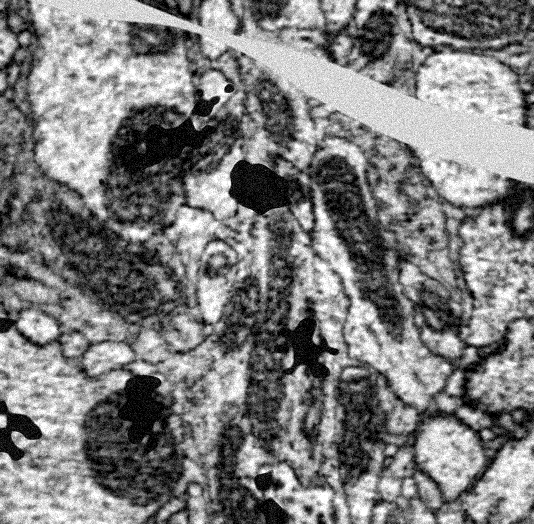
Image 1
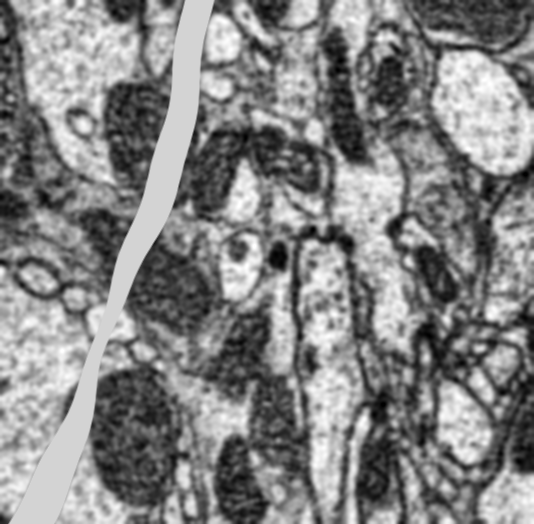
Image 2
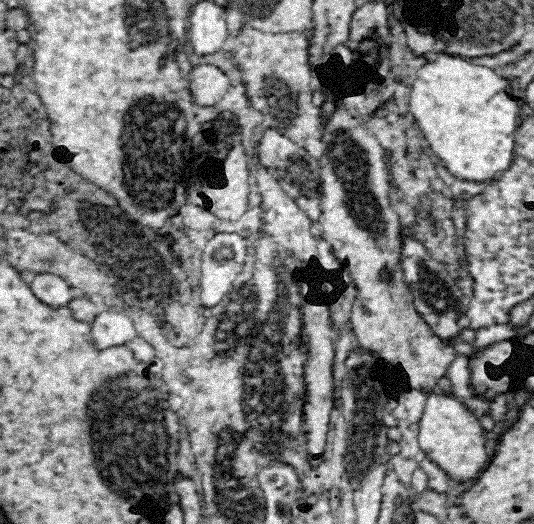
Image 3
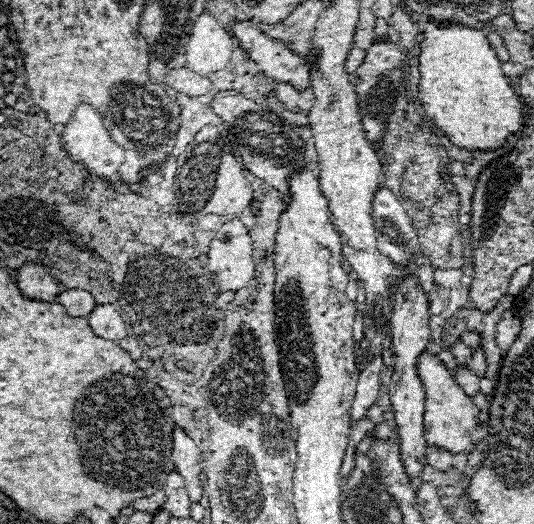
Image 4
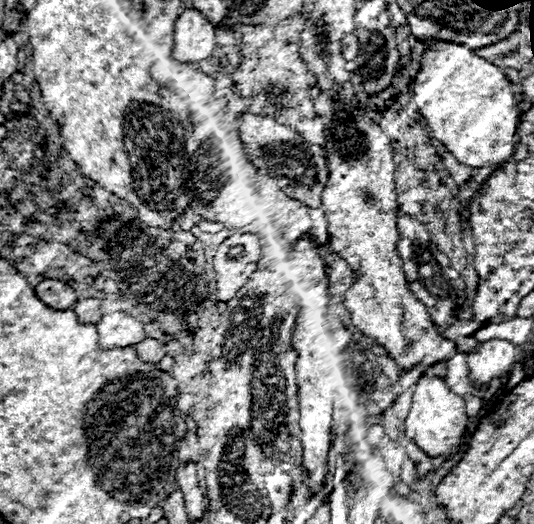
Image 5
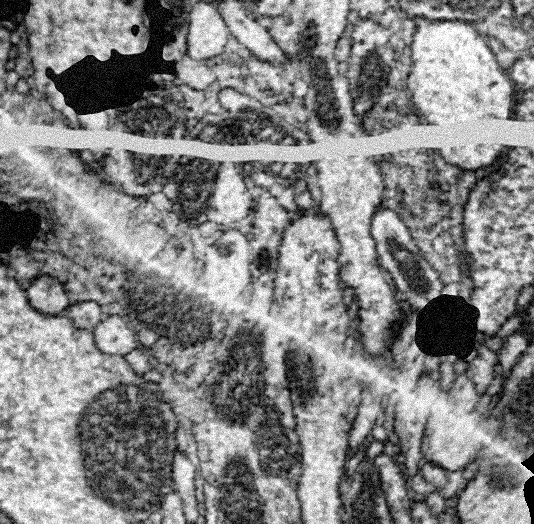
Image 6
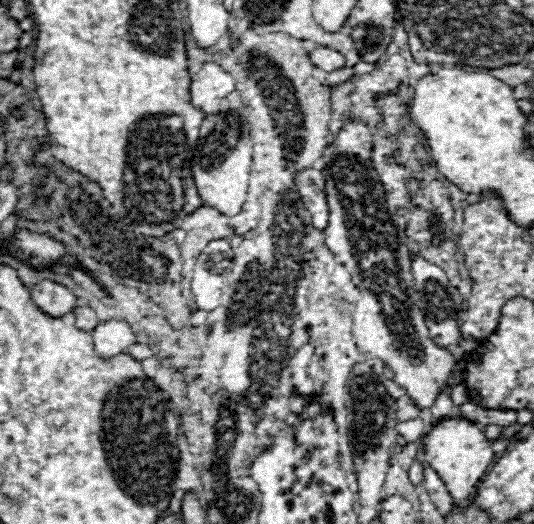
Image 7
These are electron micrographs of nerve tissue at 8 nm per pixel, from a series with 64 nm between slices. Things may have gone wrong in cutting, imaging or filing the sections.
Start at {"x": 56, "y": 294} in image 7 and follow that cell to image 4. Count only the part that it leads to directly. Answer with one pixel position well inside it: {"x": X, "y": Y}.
{"x": 35, "y": 282}

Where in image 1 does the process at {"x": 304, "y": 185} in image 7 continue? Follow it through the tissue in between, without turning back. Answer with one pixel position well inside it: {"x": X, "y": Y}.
{"x": 295, "y": 186}

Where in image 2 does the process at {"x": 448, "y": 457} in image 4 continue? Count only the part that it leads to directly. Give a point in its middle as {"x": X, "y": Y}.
{"x": 452, "y": 470}

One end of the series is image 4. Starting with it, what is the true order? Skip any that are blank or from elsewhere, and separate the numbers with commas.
4, 6, 2, 5, 3, 1, 7

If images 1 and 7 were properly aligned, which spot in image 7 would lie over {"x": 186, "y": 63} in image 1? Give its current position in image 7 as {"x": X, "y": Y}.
{"x": 179, "y": 59}

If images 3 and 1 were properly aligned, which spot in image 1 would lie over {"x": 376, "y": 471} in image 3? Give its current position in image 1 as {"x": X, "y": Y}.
{"x": 368, "y": 484}

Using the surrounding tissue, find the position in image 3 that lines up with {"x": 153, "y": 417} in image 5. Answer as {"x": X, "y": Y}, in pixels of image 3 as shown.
{"x": 146, "y": 417}

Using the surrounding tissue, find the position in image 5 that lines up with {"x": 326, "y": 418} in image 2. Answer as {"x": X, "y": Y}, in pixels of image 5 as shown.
{"x": 314, "y": 410}

